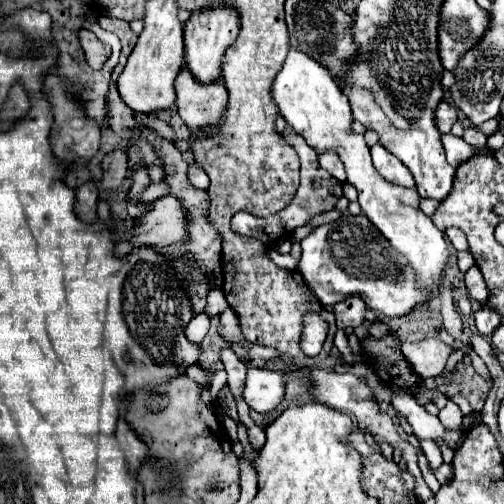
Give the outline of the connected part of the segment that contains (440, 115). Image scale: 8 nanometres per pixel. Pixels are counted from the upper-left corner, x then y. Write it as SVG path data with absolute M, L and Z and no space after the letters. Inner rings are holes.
M441 102L435 108L435 122L439 132L451 132L451 126L457 122L457 108L449 102Z

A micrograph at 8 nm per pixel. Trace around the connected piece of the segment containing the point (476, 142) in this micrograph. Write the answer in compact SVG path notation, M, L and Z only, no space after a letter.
M469 128L469 130L465 130L463 132L463 140L467 142L467 144L471 144L471 146L475 146L475 148L481 148L481 146L485 146L487 144L487 134L483 134L481 130L477 130L477 128Z

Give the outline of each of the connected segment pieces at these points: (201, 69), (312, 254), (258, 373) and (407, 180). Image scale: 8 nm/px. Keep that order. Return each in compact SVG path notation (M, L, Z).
M201 8L199 12L193 12L183 28L183 40L185 40L185 64L193 72L193 76L203 82L215 82L219 78L221 58L225 50L235 42L239 34L239 14L235 8Z
M345 214L335 222L315 228L301 240L301 248L303 254L297 270L323 306L333 306L347 296L357 294L367 308L383 312L389 318L403 318L431 300L427 292L415 288L415 272L411 272L407 258L399 256L399 252L387 244L387 238L363 214Z
M257 368L247 370L243 400L249 404L251 410L267 414L283 400L283 394L285 394L285 382L279 372L257 370Z
M375 144L371 148L371 156L373 156L373 166L385 180L405 188L415 188L415 180L407 170L407 166L397 156L387 152L387 148L383 148L381 144Z

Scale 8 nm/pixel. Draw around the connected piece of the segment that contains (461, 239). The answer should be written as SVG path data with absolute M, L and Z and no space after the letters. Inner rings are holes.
M447 228L445 234L451 240L451 244L453 244L455 250L467 250L469 248L467 246L467 240L465 240L465 236L463 236L463 232L459 228Z

